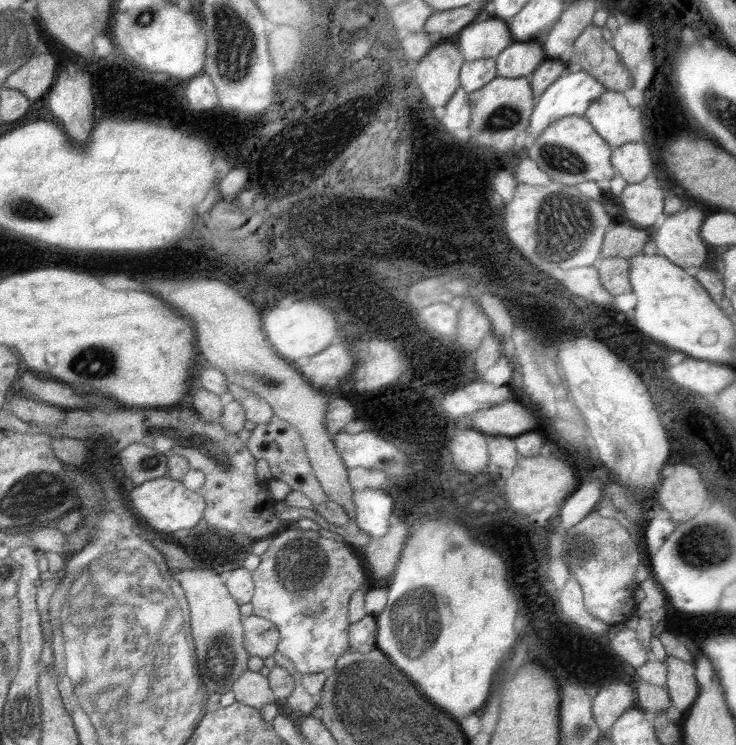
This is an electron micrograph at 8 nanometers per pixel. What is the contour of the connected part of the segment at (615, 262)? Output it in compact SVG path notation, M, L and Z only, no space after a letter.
M601 258L595 268L599 270L601 286L615 298L617 294L631 292L629 258Z

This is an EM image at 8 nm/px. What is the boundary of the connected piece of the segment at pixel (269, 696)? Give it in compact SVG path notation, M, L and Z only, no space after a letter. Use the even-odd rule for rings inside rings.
M259 672L241 674L241 678L237 678L237 682L233 682L231 692L235 696L235 702L255 708L257 712L261 712L261 708L267 704L277 704L273 690L269 690L267 678L261 676Z

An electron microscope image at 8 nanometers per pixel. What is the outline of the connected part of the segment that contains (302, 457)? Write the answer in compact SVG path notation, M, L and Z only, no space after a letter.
M273 414L273 418L265 424L257 424L247 442L245 442L247 450L257 458L257 460L267 460L269 468L271 468L271 474L273 474L273 480L283 480L291 492L297 492L301 496L307 496L313 504L325 504L329 502L329 498L323 494L321 486L319 486L319 480L315 478L313 474L313 468L309 464L309 458L307 458L307 452L305 452L305 444L297 432L297 428L281 418L277 418Z

